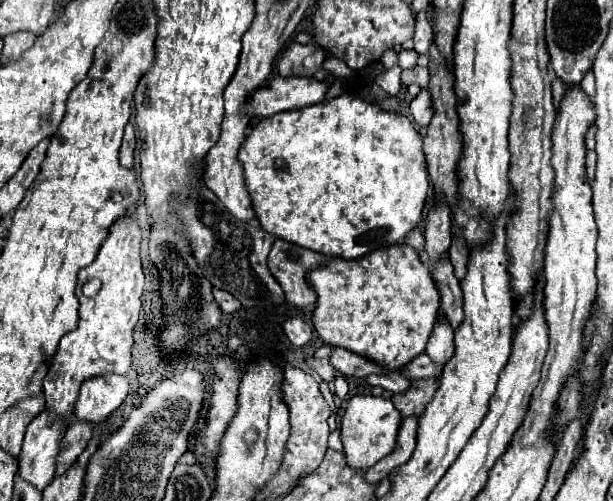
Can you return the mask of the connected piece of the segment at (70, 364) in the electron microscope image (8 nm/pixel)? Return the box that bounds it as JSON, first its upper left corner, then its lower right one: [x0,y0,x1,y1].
[42,212,144,418]

